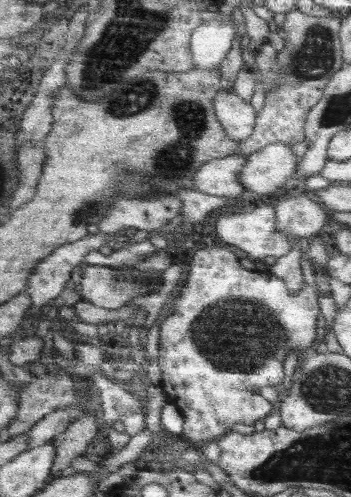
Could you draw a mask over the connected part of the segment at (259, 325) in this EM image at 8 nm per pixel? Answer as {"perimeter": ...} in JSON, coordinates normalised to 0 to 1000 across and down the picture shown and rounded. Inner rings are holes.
{"perimeter":[[[920,469],[897,475],[883,483],[880,505],[875,521],[889,529],[897,553],[897,575],[877,575],[866,571],[852,586],[840,586],[838,592],[823,590],[815,569],[806,559],[792,559],[775,549],[741,549],[726,545],[698,543],[681,523],[670,519],[670,511],[658,511],[647,499],[630,499],[624,495],[573,495],[544,529],[527,539],[536,547],[533,563],[521,567],[521,577],[510,588],[510,596],[499,600],[490,622],[484,624],[481,636],[467,640],[453,658],[453,706],[450,706],[450,728],[453,740],[459,740],[459,771],[456,779],[464,789],[481,801],[484,809],[493,811],[516,827],[524,841],[521,865],[516,877],[527,883],[550,889],[553,895],[567,897],[584,887],[613,887],[624,879],[647,873],[658,857],[675,851],[698,851],[721,855],[732,845],[752,843],[764,833],[772,831],[766,809],[755,801],[744,801],[744,795],[732,797],[726,785],[732,781],[749,781],[749,777],[795,777],[795,769],[806,765],[806,724],[823,708],[838,708],[852,702],[875,702],[875,696],[886,692],[886,684],[897,684],[897,660],[903,660],[903,640],[909,638],[909,598],[915,592],[932,592],[940,586],[940,569],[932,557],[943,503],[937,503],[937,487],[920,483]]]}

